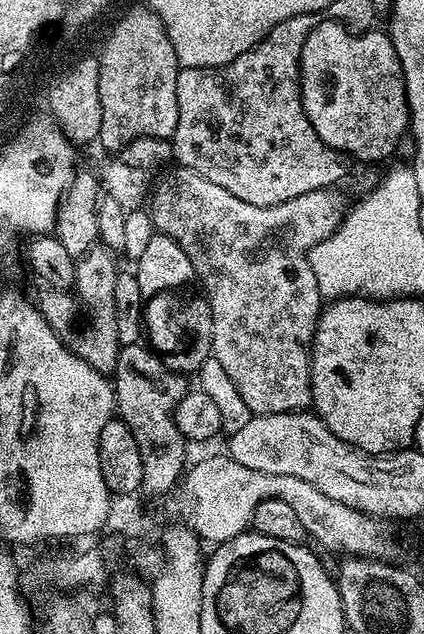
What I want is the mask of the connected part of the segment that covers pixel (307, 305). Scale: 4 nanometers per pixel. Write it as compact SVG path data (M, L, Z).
M176 164L165 169L159 175L158 181L151 191L150 213L157 231L174 239L181 246L182 251L192 261L195 277L198 282L204 285L204 290L208 293L206 301L212 313L211 357L217 358L223 368L226 368L227 374L230 375L230 379L237 386L238 392L241 393L242 399L245 400L252 416L300 412L312 401L312 337L316 331L316 322L320 318L322 295L318 280L314 276L314 268L310 268L308 263L308 253L340 227L342 211L345 206L344 198L337 190L336 188L325 188L306 192L302 196L294 196L294 200L286 200L282 204L274 204L273 206L246 204L246 200L238 200L238 196L230 196L230 192L226 192L226 188L218 188L218 184L206 180L206 176L198 176L198 172Z

